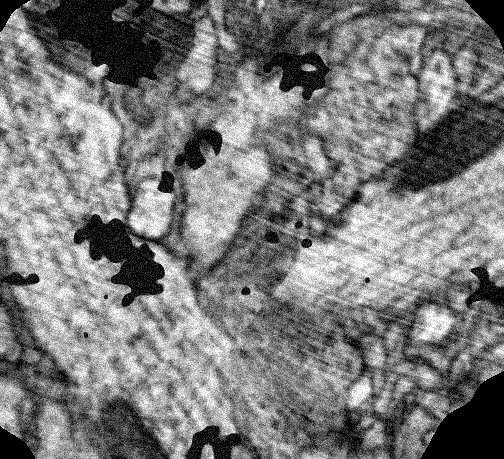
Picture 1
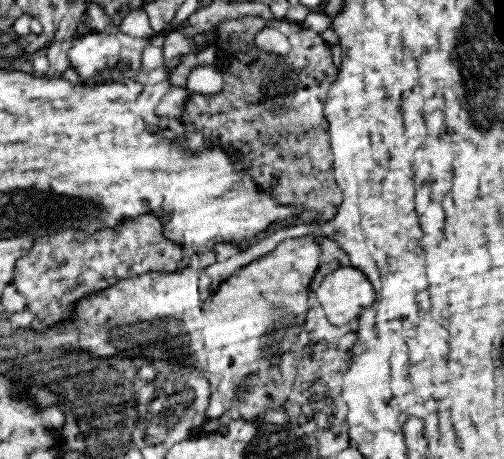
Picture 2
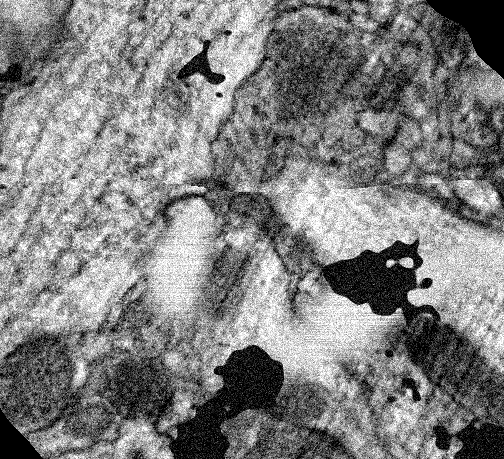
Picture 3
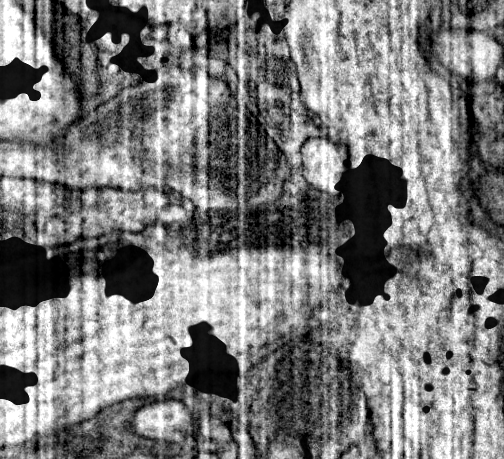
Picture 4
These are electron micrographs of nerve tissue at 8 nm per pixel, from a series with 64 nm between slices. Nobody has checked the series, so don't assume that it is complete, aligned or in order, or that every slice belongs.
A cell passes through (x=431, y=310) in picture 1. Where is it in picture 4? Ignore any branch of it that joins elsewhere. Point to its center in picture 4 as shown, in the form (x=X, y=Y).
(x=167, y=422)

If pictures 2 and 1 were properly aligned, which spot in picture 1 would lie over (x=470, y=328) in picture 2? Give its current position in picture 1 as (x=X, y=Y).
(x=42, y=242)

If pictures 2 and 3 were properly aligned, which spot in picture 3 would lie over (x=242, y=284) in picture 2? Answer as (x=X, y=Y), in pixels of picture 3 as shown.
(x=266, y=261)

